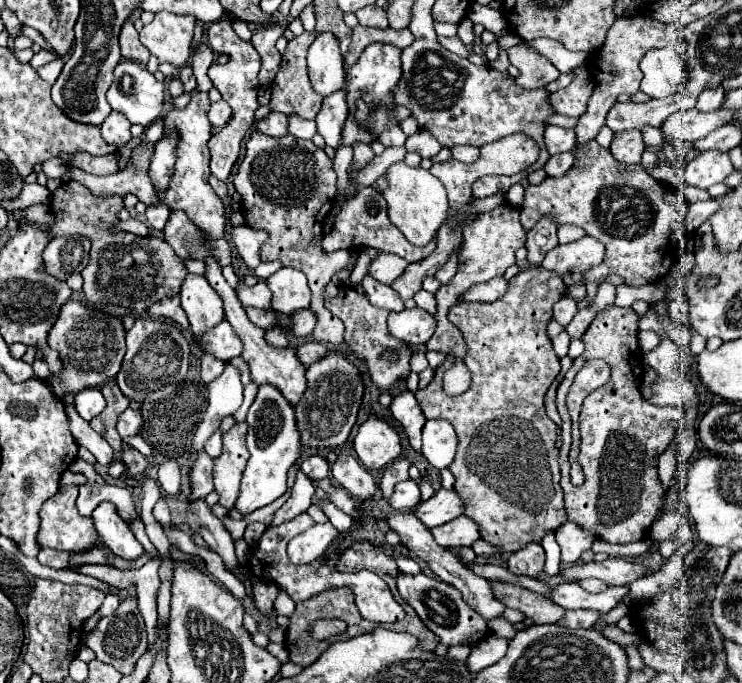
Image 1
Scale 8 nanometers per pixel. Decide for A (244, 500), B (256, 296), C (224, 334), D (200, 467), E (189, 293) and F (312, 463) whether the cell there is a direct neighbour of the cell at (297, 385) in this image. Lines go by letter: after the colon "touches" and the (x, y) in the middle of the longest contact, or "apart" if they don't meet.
A: touches (278, 390)
B: touches (239, 300)
C: touches (236, 334)
D: apart
E: touches (218, 294)
F: apart

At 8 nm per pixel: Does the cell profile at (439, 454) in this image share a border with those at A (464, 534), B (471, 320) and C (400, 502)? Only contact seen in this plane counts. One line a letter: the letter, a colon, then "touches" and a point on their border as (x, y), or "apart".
A: apart
B: touches (455, 433)
C: apart

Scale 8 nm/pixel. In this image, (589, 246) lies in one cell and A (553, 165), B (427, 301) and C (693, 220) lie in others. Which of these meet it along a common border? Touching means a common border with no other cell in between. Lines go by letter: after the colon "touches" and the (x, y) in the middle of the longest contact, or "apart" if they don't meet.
A: apart
B: apart
C: apart

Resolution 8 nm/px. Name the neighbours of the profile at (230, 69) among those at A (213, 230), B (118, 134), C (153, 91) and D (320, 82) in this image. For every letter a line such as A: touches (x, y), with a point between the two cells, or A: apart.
A: touches (209, 152)
B: apart
C: apart
D: apart

